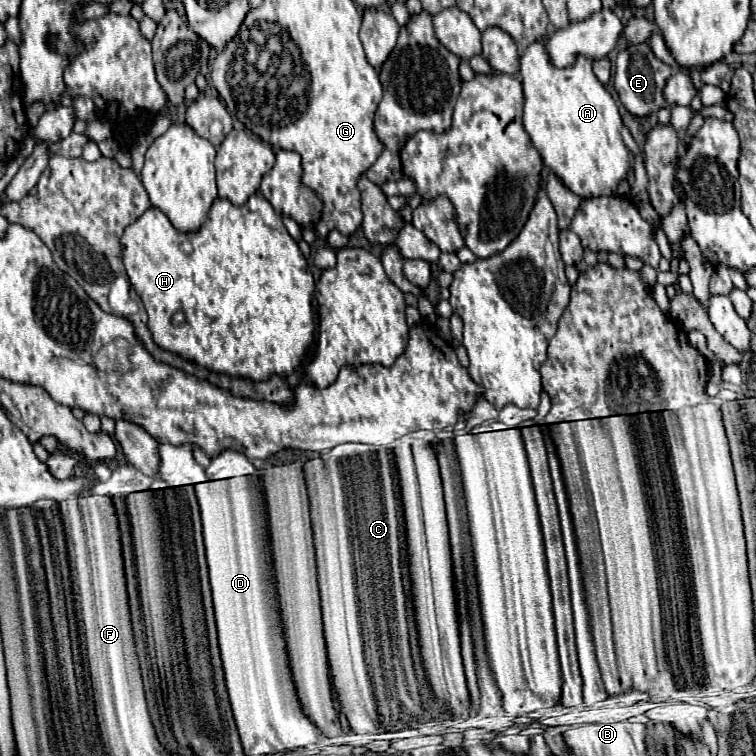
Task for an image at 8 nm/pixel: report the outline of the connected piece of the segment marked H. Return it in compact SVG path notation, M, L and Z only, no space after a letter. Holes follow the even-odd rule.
M254 194L250 196L250 200L244 206L234 206L230 200L226 198L216 198L214 204L210 208L208 219L200 230L196 232L178 232L172 222L168 220L168 216L160 210L160 208L148 208L136 222L132 222L122 238L122 260L130 278L130 284L134 286L134 290L138 292L146 312L148 312L148 328L152 332L154 342L168 352L180 354L212 372L222 372L222 374L230 374L230 376L240 376L240 378L248 378L252 382L262 382L268 380L270 376L278 374L278 376L288 376L294 372L294 368L302 362L308 346L314 340L314 312L312 312L312 294L315 291L315 281L308 270L308 262L304 260L304 256L298 250L298 244L292 240L292 236L288 234L282 216L276 214L270 206L270 202L262 196L262 194ZM176 312L184 312L186 320L182 324L172 324L172 316Z

